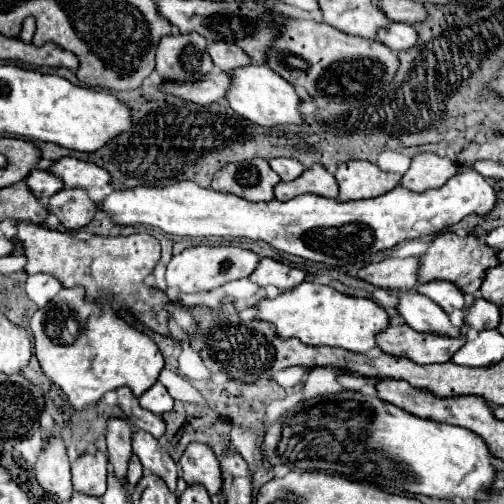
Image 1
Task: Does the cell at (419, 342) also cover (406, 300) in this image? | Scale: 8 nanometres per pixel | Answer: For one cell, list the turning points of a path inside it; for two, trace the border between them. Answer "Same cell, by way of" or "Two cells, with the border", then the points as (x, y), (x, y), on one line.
Two cells, with the border (406, 323), (418, 332), (432, 333), (447, 336), (448, 338), (460, 337), (461, 328)

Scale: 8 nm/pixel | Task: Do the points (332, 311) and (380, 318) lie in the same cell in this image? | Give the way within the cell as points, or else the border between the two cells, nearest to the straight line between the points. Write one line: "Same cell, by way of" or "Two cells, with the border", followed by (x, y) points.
Same cell, by way of (355, 311)

